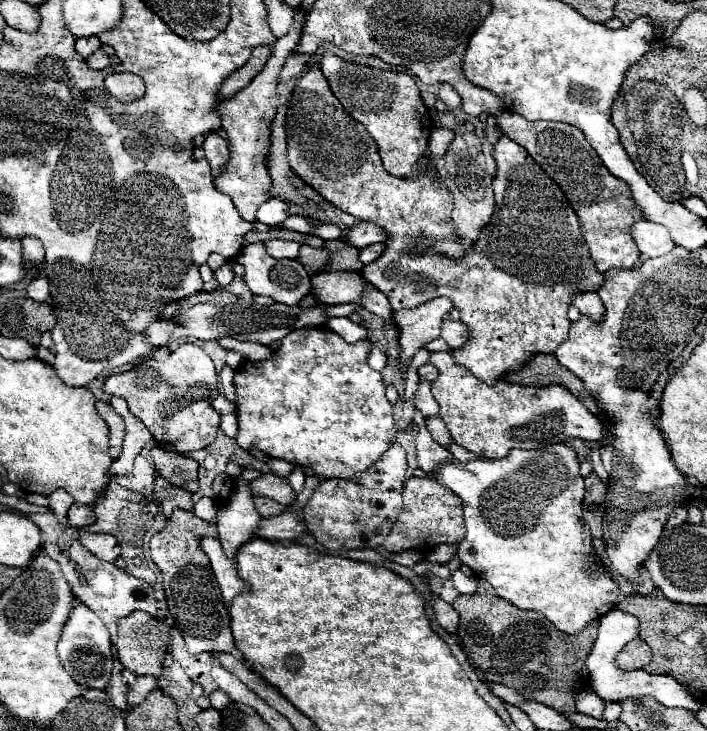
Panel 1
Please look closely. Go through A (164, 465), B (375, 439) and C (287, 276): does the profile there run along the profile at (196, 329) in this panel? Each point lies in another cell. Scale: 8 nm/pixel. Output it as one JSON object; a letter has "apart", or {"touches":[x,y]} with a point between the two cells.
{"A":"apart","B":{"touches":[303,327]},"C":{"touches":[286,304]}}

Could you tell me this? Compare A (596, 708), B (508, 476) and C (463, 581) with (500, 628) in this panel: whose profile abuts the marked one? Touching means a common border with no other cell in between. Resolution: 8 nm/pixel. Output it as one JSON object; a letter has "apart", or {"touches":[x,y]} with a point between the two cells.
{"A":{"touches":[575,696]},"B":{"touches":[534,610]},"C":{"touches":[472,593]}}

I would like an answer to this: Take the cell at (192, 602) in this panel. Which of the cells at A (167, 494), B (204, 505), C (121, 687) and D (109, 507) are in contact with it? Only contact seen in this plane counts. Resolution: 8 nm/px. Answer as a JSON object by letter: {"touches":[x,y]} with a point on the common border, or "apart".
{"A":{"touches":[181,509]},"B":{"touches":[202,519]},"C":"apart","D":{"touches":[155,533]}}

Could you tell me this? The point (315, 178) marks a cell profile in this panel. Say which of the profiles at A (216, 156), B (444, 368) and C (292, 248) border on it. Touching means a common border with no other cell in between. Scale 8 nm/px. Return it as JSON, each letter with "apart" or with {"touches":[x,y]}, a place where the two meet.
{"A":"apart","B":{"touches":[472,373]},"C":"apart"}

